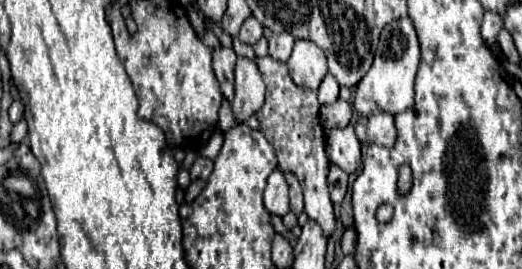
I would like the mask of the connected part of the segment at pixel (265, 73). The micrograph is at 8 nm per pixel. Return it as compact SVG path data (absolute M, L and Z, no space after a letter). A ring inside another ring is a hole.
M237 38L235 42L235 50L239 50L241 56L255 60L265 86L267 86L267 98L265 98L265 106L257 112L257 118L261 122L261 132L265 134L265 138L269 140L269 144L273 142L277 160L279 160L279 170L281 172L293 172L301 184L305 184L307 188L307 206L305 212L309 214L309 218L313 218L327 236L333 234L335 230L335 216L333 216L333 202L329 200L329 190L327 190L327 172L329 172L329 158L325 152L325 134L323 134L323 126L319 122L319 102L317 102L317 94L313 90L301 88L297 86L289 72L287 66L273 60L271 56L255 56L253 48L239 42Z

